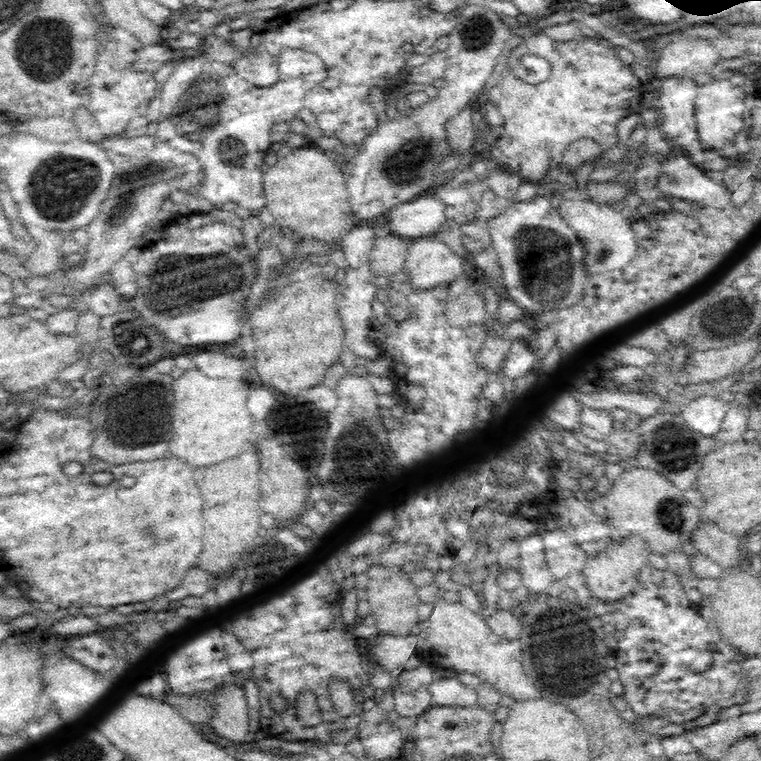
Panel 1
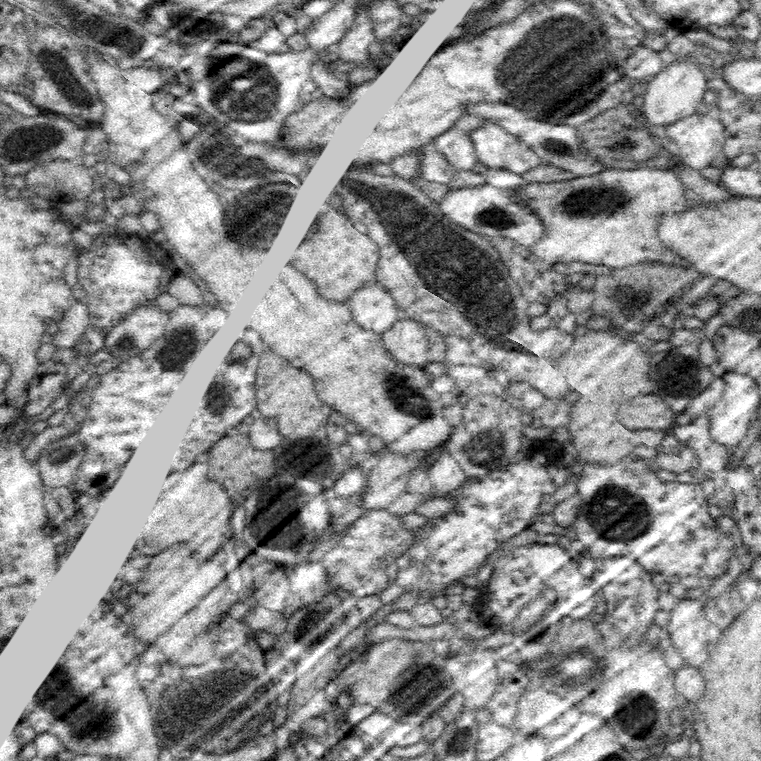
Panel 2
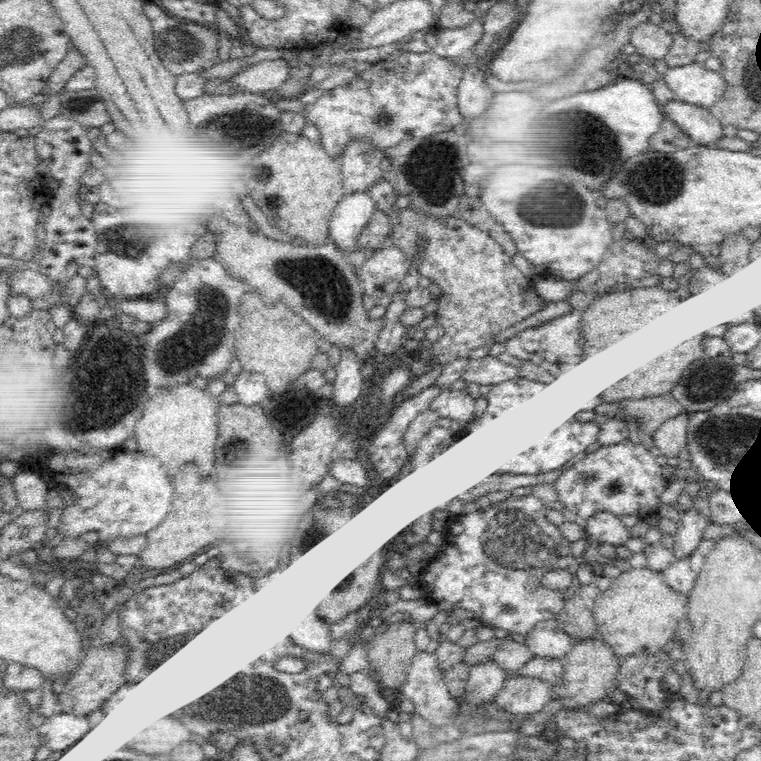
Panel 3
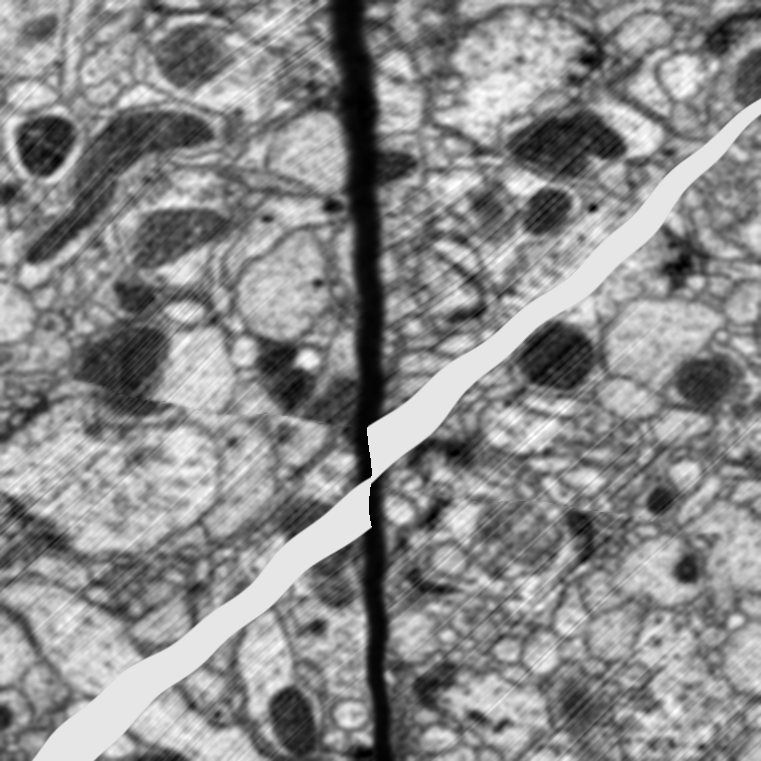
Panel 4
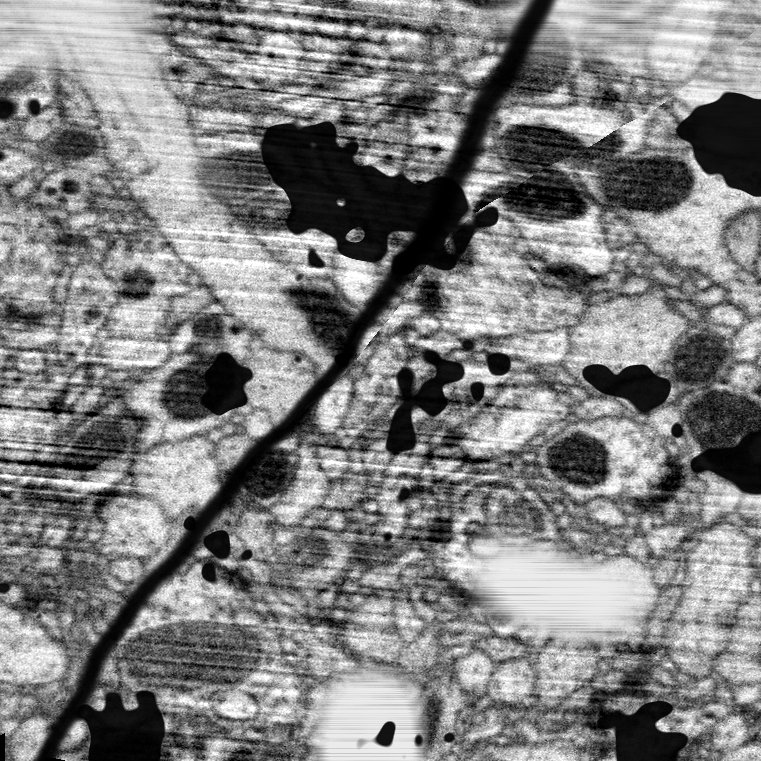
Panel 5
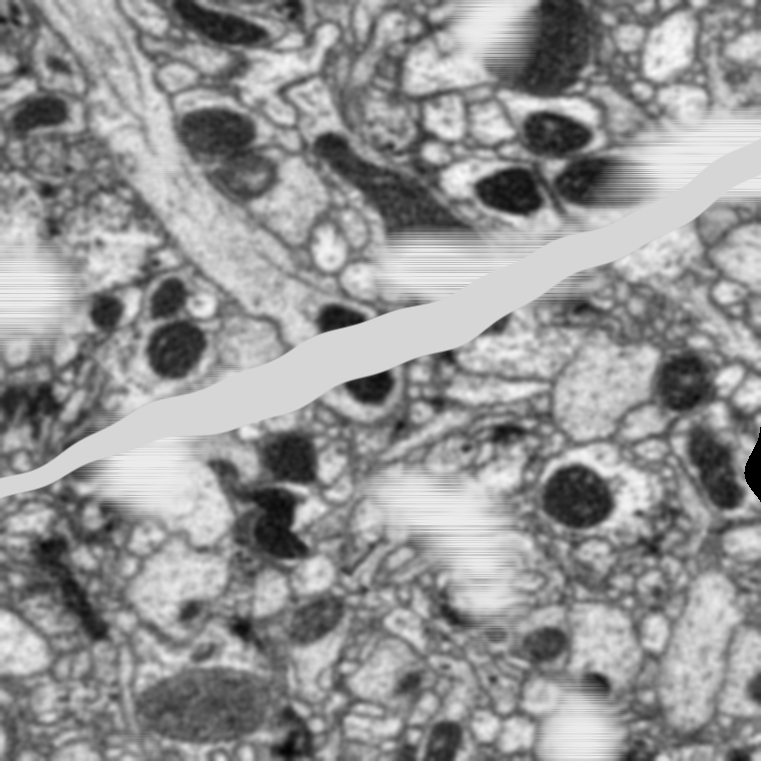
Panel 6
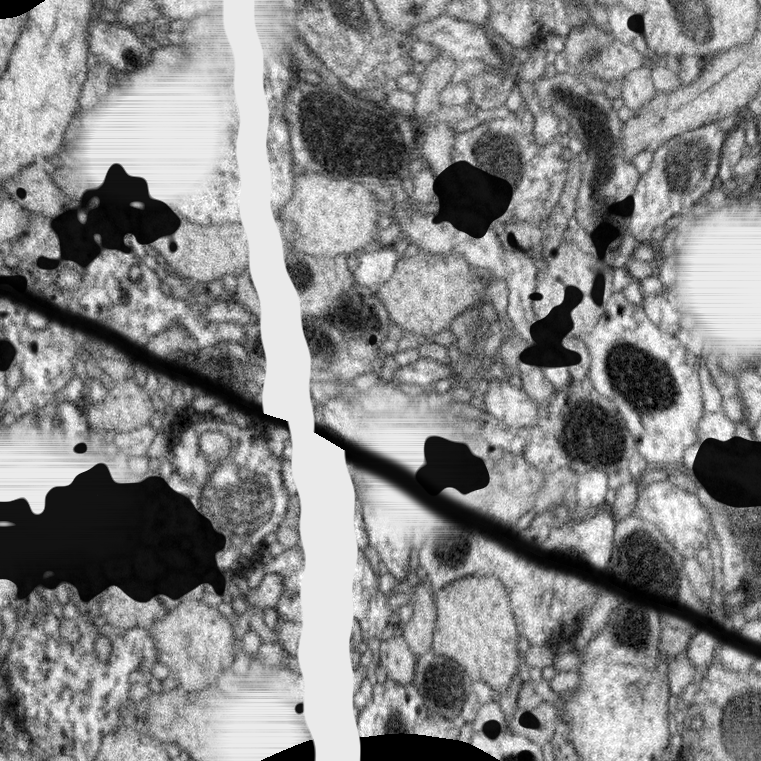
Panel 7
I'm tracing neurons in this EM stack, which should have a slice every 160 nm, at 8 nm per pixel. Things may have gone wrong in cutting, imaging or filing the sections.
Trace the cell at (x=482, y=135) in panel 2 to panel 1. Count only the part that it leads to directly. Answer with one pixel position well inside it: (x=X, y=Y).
(x=591, y=89)

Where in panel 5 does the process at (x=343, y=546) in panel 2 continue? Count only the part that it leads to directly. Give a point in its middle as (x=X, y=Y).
(x=377, y=457)

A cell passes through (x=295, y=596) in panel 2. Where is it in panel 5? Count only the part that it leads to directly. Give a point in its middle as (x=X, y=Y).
(x=311, y=483)

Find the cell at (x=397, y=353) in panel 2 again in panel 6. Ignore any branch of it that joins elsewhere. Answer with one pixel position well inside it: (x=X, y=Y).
(x=364, y=279)

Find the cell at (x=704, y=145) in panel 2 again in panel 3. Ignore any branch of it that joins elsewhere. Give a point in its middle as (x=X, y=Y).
(x=694, y=83)

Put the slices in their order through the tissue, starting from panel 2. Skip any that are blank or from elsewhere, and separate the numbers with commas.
2, 6, 5, 3, 7, 4, 1

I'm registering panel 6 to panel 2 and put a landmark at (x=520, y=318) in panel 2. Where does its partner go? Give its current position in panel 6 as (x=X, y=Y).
(x=518, y=331)

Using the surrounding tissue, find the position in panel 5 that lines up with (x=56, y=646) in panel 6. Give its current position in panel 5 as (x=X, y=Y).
(x=42, y=646)

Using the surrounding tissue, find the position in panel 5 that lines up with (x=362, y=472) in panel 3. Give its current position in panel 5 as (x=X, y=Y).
(x=368, y=464)

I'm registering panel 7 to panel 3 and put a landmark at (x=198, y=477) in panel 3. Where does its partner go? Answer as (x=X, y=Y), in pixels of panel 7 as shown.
(x=233, y=236)

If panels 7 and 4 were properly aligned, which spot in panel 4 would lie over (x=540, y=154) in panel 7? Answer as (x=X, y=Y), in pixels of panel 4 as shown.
(x=154, y=202)

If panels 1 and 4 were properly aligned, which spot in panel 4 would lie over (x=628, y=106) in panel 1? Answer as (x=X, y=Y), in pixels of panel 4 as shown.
(x=595, y=69)

